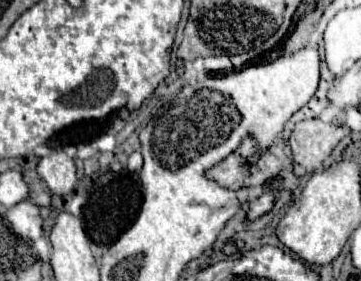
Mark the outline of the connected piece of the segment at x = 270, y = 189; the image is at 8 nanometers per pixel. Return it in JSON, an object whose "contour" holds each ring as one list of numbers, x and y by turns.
{"contour":[[279,176,263,184,261,192,255,196,255,202,249,202,249,208,247,208,249,222,253,222,253,220,257,220,263,214,269,214,273,210,275,200,277,200,277,190,281,184,283,184,283,178,279,178]]}

